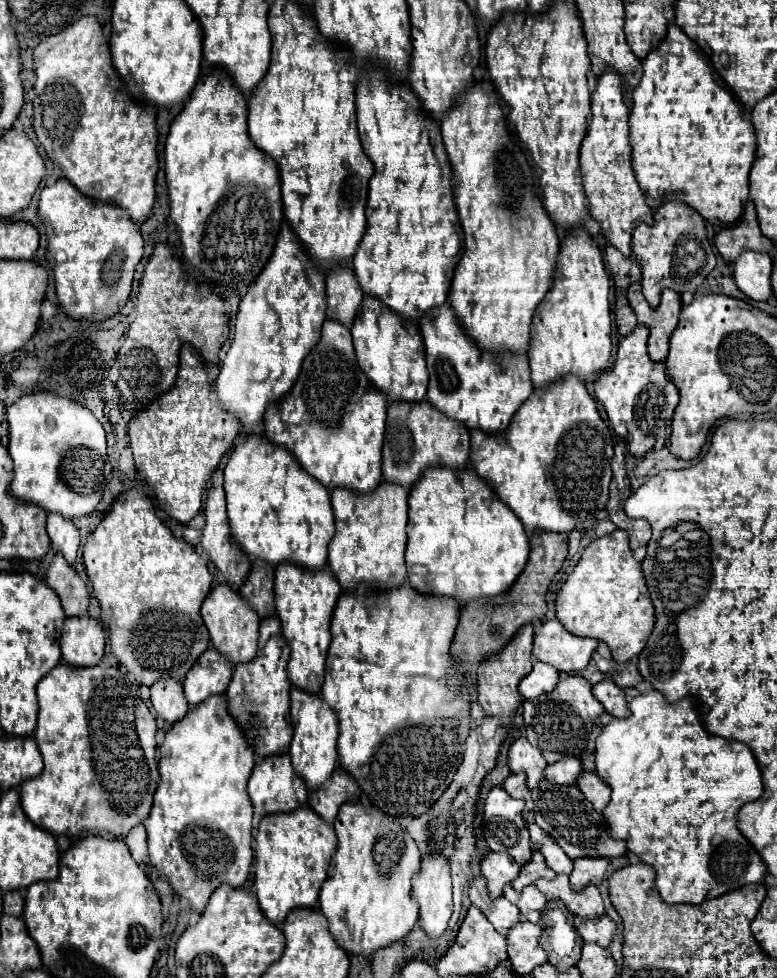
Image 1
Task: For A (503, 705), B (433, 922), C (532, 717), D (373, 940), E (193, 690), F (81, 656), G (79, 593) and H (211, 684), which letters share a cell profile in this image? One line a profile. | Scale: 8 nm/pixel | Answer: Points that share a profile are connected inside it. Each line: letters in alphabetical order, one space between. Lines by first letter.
A
B
C
D
E H
F
G

